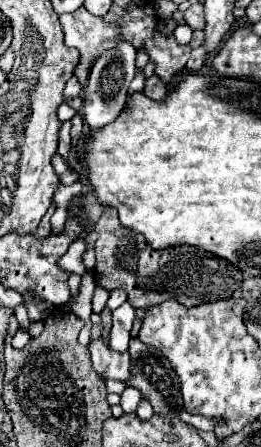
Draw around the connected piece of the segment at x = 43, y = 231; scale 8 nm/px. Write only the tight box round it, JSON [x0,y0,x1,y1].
[35,204,55,240]

